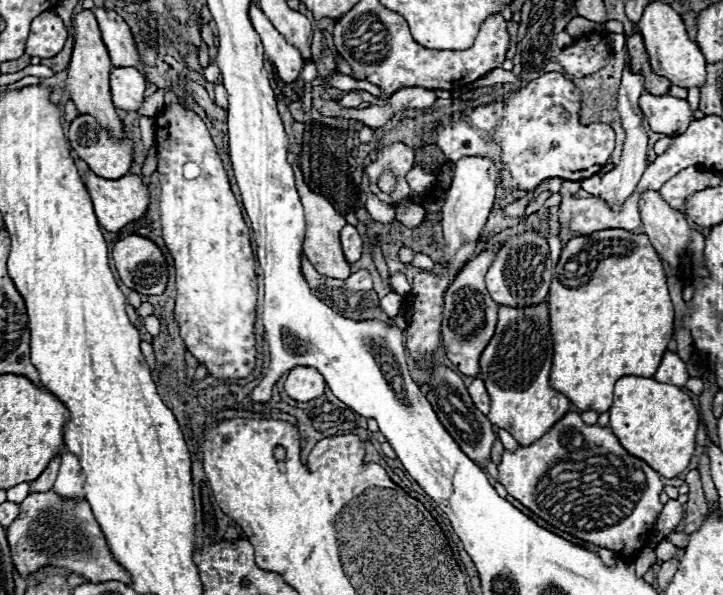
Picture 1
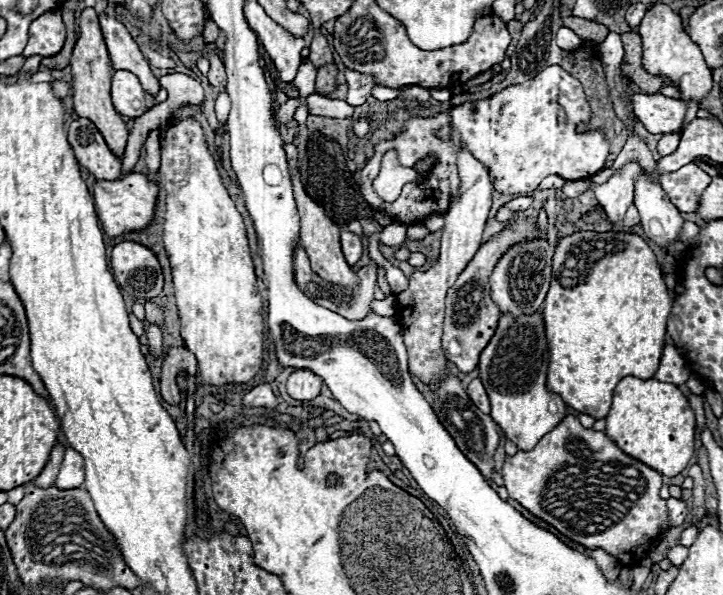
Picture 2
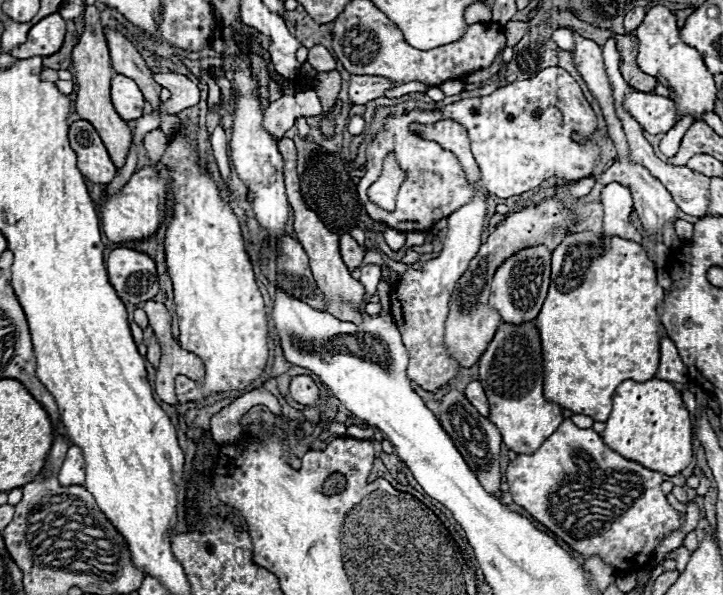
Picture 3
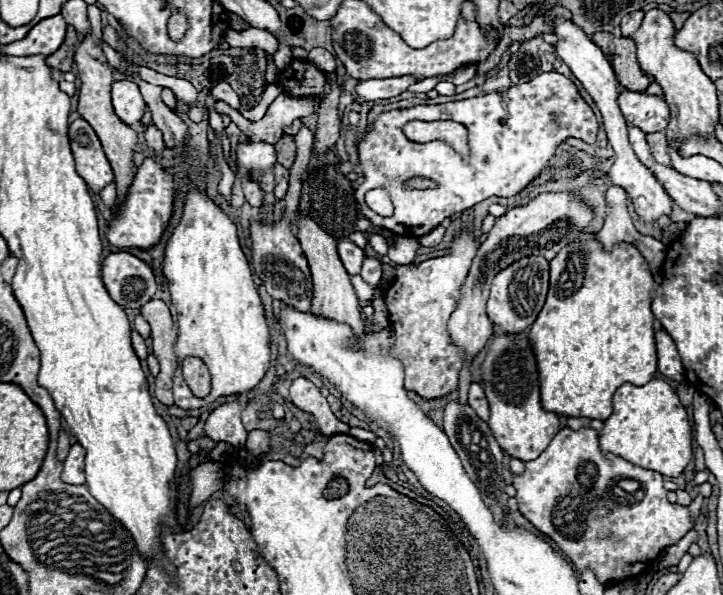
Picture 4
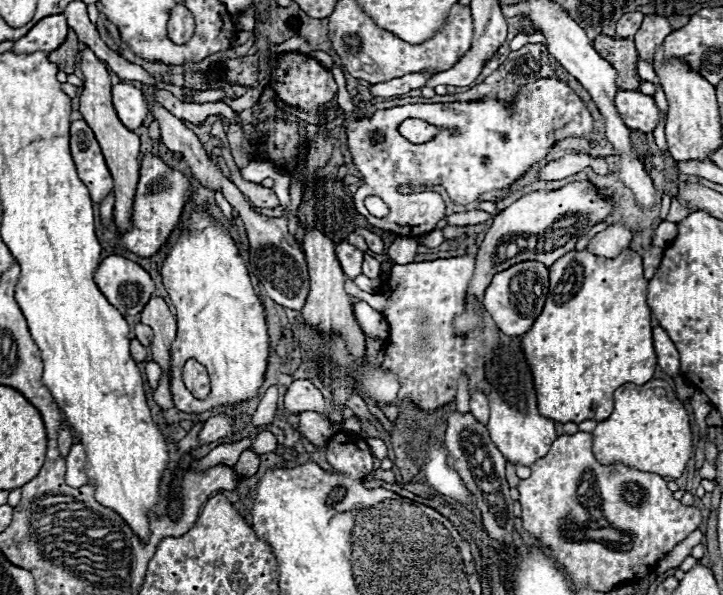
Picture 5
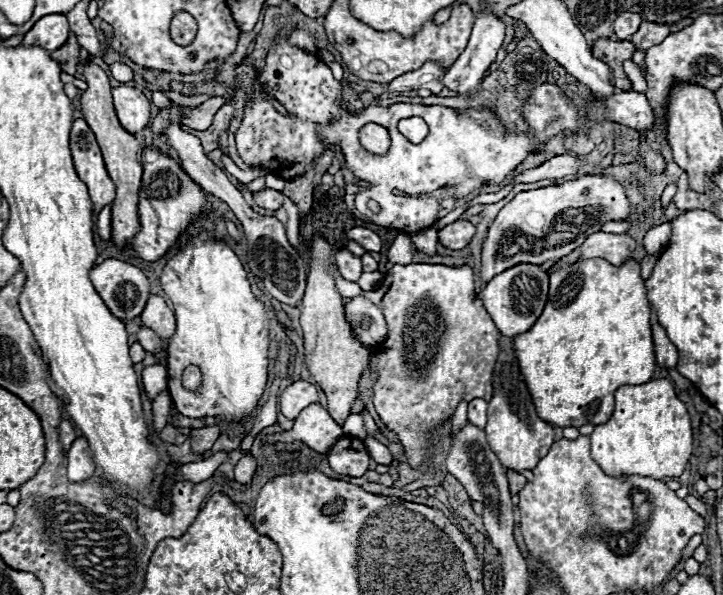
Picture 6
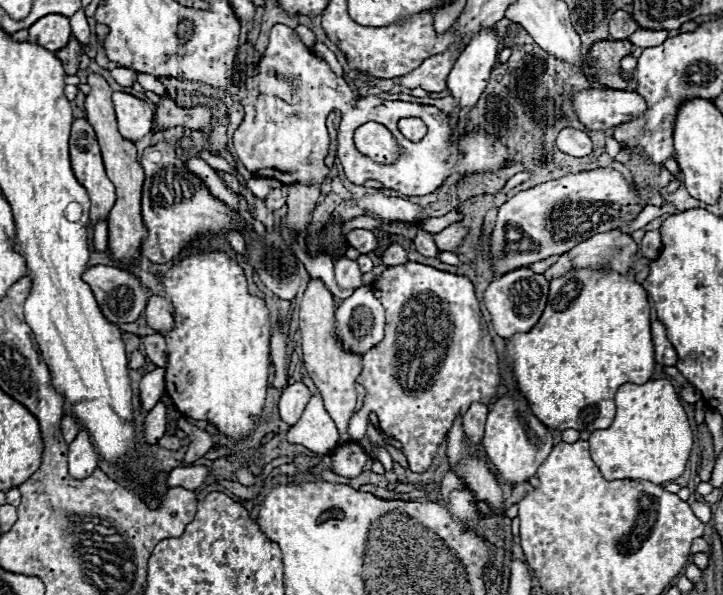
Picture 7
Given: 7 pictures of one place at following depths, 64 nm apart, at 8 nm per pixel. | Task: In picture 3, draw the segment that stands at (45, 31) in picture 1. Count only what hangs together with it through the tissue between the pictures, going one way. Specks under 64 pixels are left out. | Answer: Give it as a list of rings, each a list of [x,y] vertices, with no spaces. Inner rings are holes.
[[[56,12],[46,16],[38,24],[34,24],[28,32],[28,40],[16,46],[10,54],[14,58],[30,58],[30,56],[52,56],[60,50],[66,34],[66,24],[62,16]]]

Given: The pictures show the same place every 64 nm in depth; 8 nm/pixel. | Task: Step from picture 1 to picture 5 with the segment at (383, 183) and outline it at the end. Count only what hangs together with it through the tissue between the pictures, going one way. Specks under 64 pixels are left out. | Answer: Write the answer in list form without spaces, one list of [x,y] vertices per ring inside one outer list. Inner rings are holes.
[[[368,196],[368,198],[366,198],[366,208],[368,208],[368,212],[370,212],[372,216],[386,216],[386,214],[388,214],[386,204],[384,204],[378,196]]]

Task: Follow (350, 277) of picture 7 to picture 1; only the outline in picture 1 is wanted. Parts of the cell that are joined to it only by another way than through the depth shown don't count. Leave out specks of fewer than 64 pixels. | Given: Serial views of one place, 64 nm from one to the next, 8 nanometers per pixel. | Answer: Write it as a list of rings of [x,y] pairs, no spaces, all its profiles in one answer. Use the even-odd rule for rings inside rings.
[[[346,224],[340,232],[340,240],[342,240],[342,250],[348,262],[356,262],[362,256],[362,238],[358,234],[358,230],[350,224]]]

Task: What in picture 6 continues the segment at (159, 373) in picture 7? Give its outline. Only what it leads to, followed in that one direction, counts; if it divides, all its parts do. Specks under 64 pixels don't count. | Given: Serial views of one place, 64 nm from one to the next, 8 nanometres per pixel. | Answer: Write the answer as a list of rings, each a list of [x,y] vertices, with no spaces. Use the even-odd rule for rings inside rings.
[[[162,364],[148,366],[142,372],[142,384],[144,384],[144,392],[146,392],[148,400],[152,402],[166,388],[166,368]]]

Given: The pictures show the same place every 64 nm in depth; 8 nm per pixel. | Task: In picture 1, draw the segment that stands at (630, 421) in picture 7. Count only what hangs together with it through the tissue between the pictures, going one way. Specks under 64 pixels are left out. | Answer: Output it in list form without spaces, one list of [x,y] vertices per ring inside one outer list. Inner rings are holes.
[[[624,376],[614,388],[614,404],[610,408],[608,426],[628,454],[644,460],[662,476],[674,478],[686,470],[694,454],[698,412],[690,396],[678,386],[662,384],[654,378]]]

